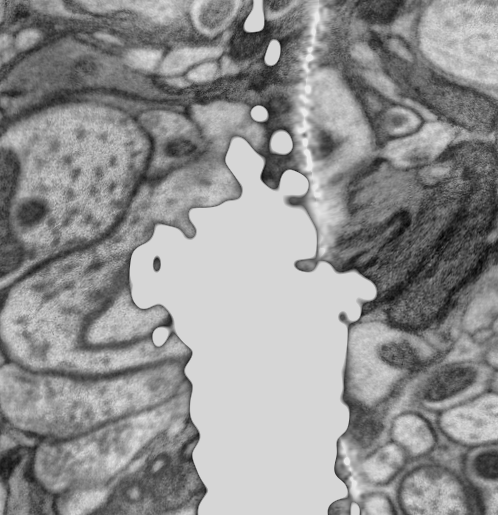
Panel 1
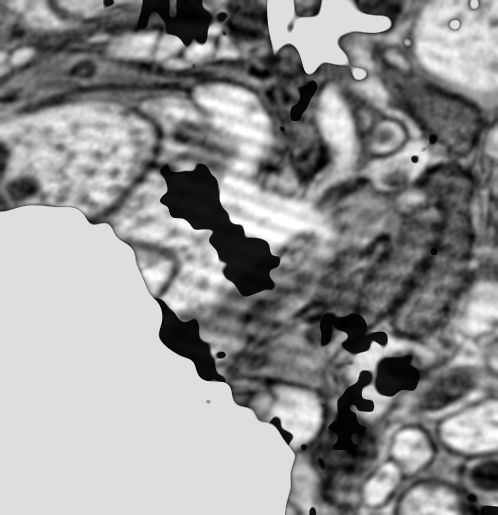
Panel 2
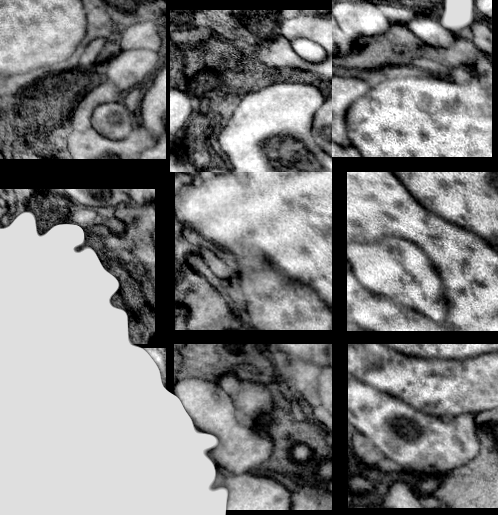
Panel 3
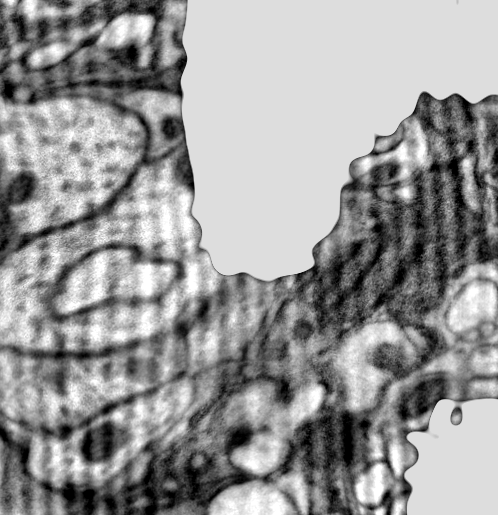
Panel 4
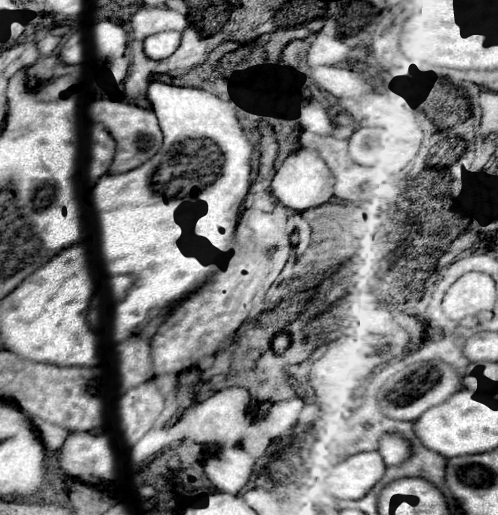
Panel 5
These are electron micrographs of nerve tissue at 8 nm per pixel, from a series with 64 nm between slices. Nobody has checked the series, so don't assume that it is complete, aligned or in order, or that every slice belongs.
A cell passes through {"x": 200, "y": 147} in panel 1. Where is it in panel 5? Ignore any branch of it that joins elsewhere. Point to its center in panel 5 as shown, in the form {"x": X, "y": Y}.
{"x": 135, "y": 129}

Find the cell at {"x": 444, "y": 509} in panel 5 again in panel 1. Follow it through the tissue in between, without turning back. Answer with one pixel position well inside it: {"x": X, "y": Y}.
{"x": 435, "y": 499}

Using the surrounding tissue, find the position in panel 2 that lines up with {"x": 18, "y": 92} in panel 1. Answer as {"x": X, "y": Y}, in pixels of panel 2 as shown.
{"x": 13, "y": 99}

